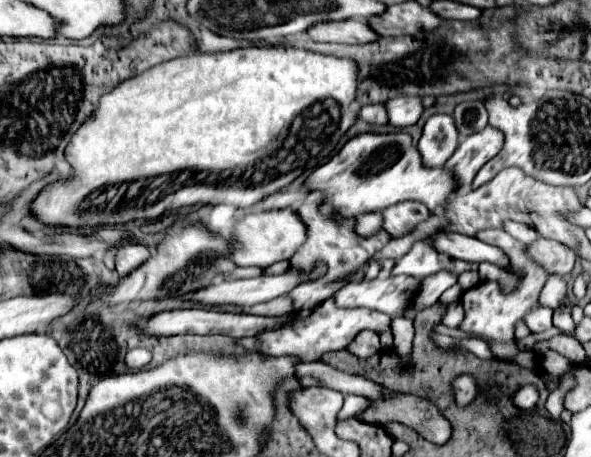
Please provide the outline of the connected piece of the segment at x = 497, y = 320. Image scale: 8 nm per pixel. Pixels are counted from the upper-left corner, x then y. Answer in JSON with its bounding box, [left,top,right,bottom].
[461,228,553,356]

